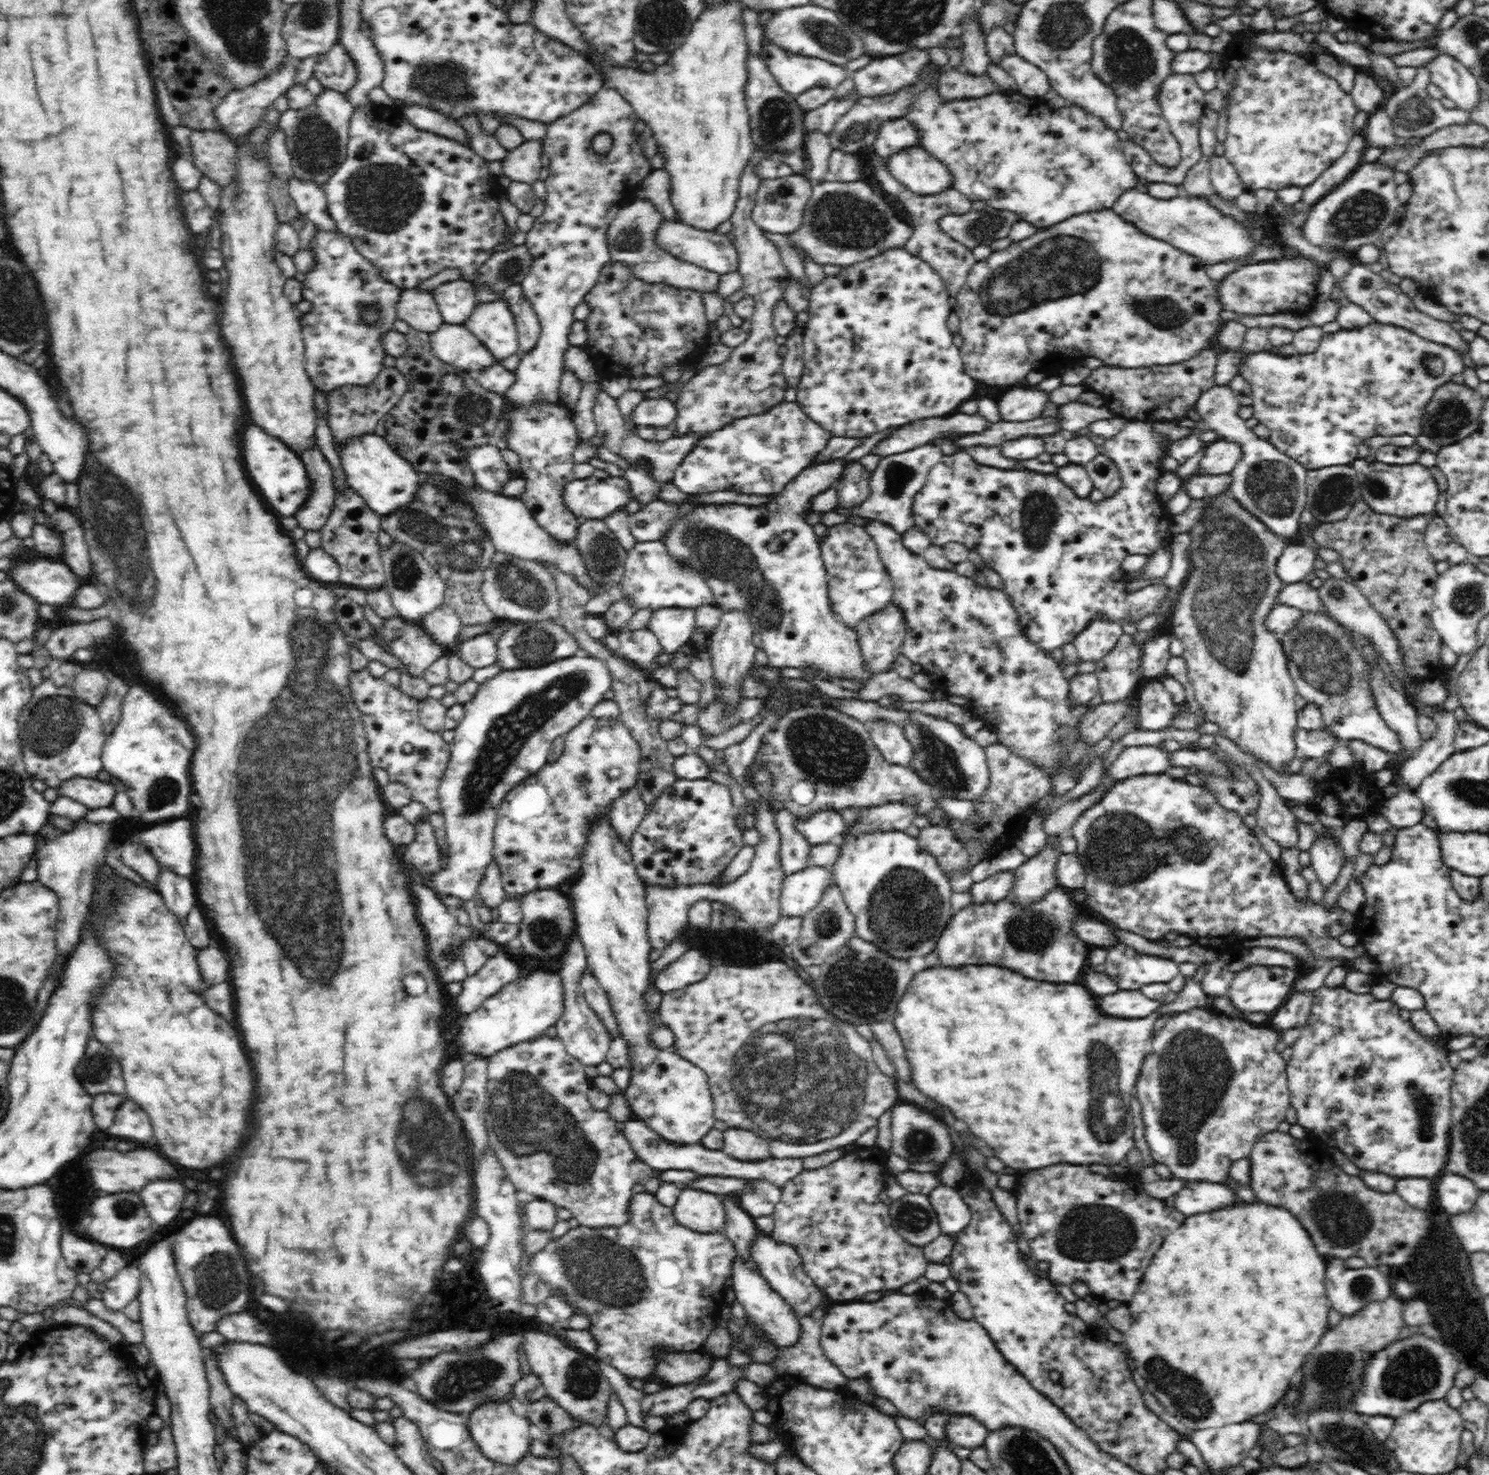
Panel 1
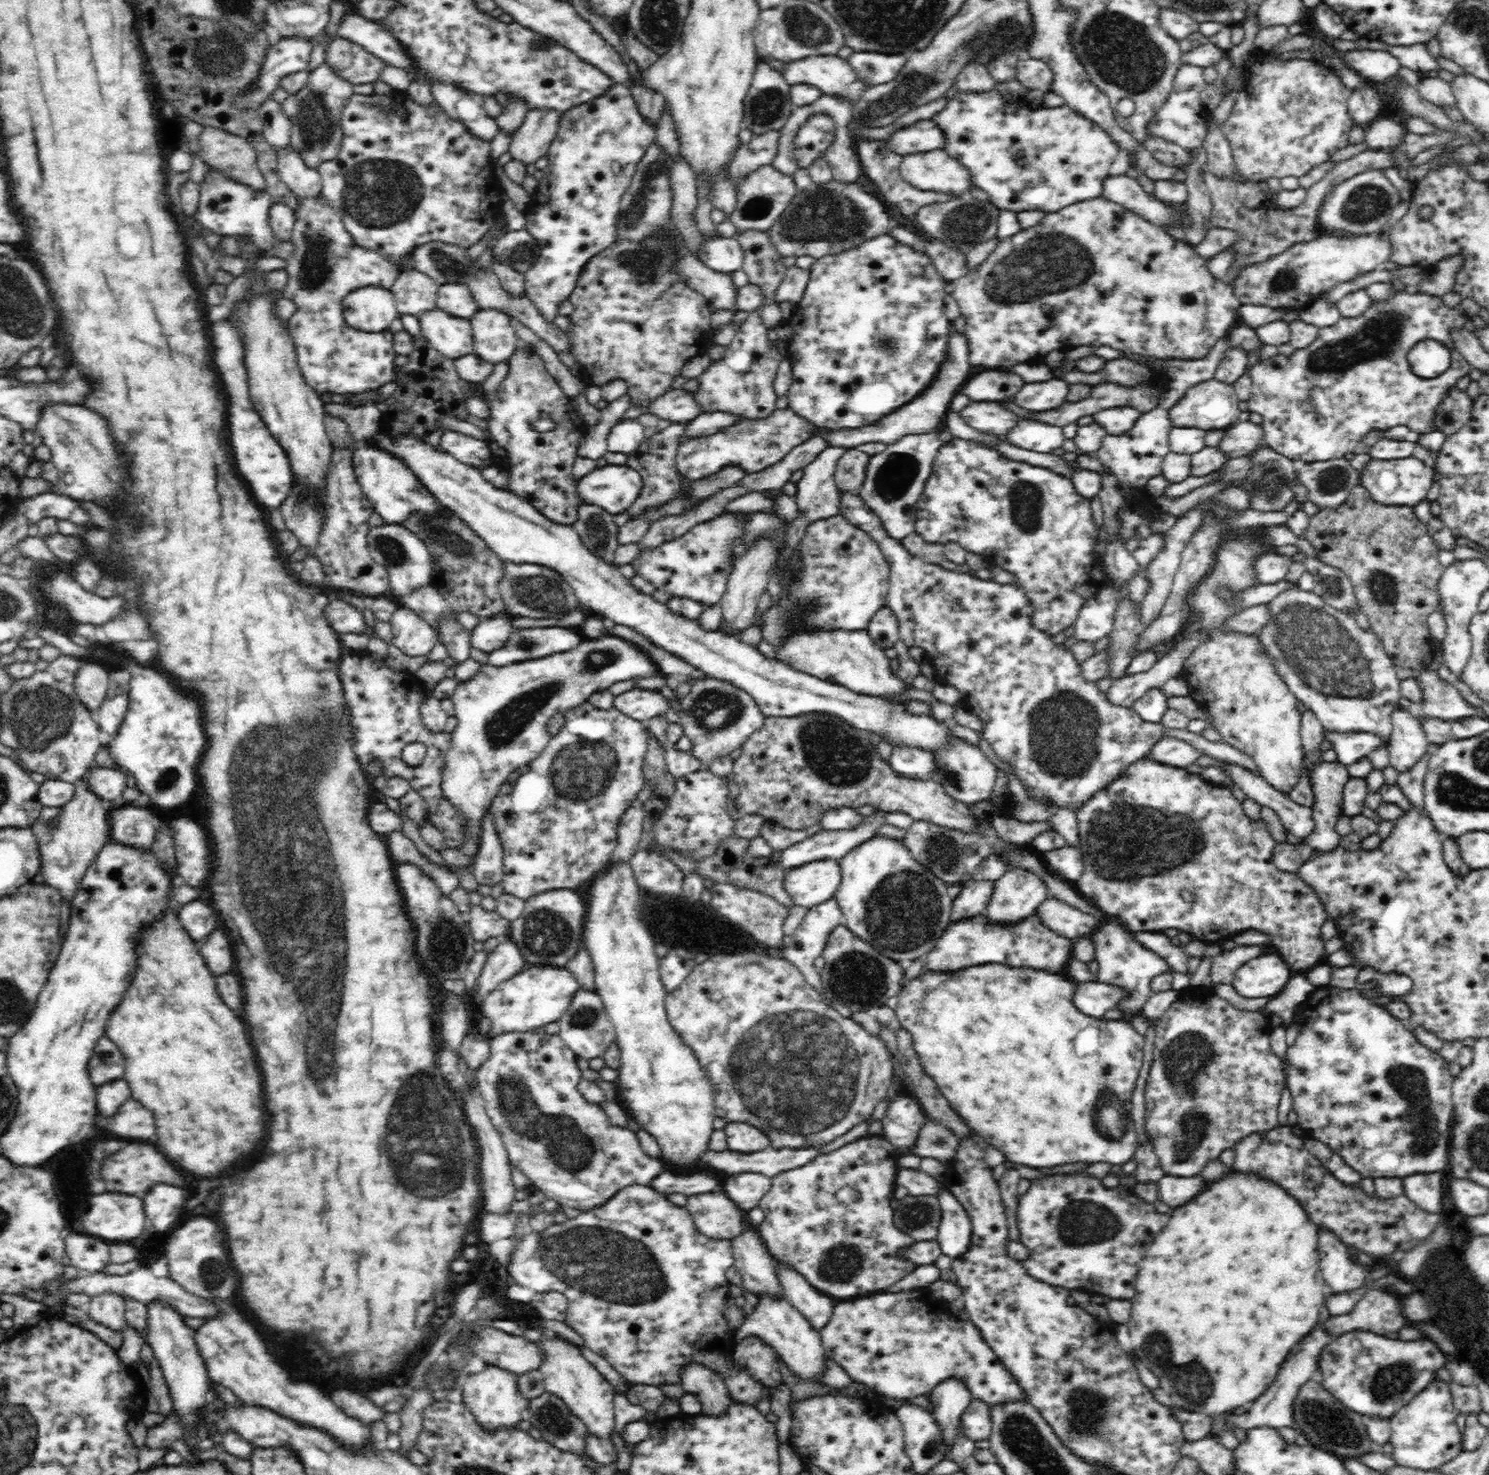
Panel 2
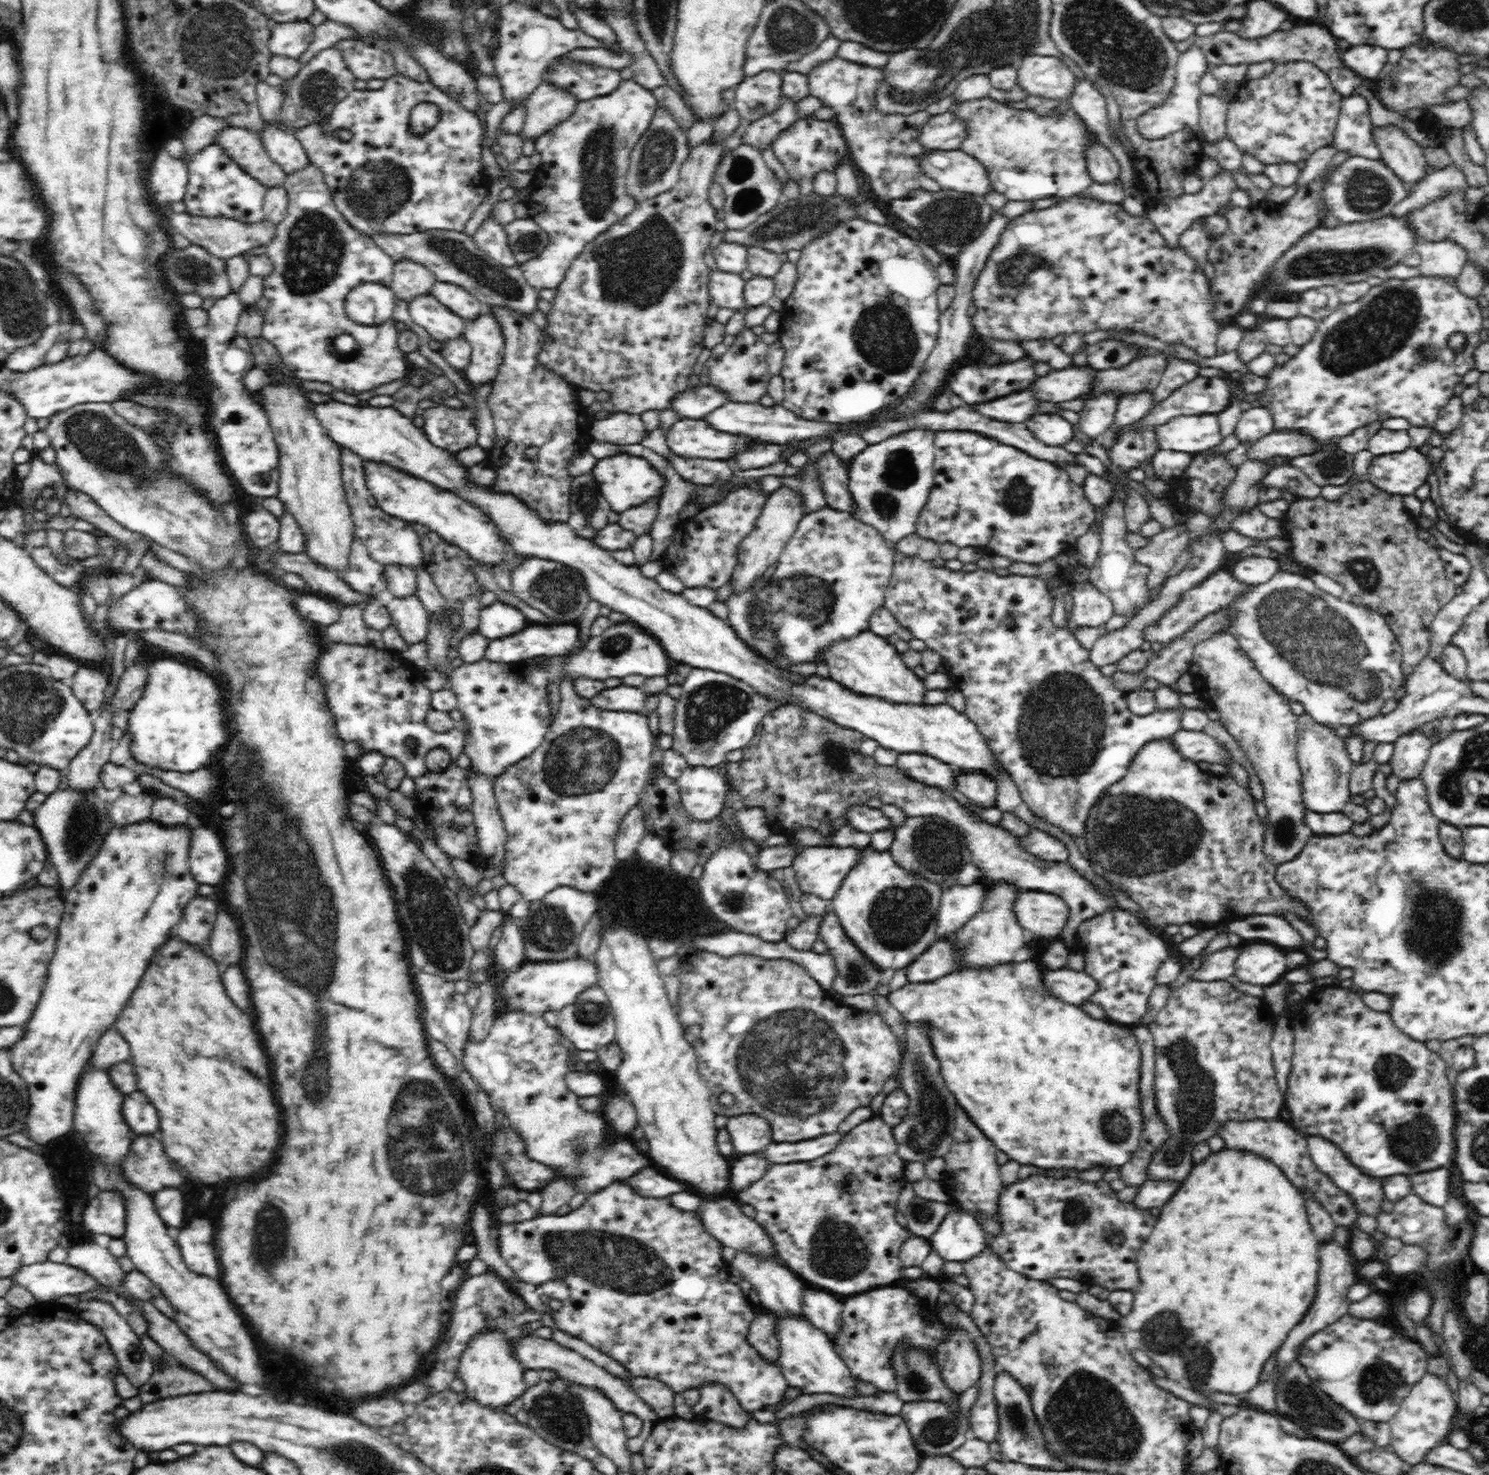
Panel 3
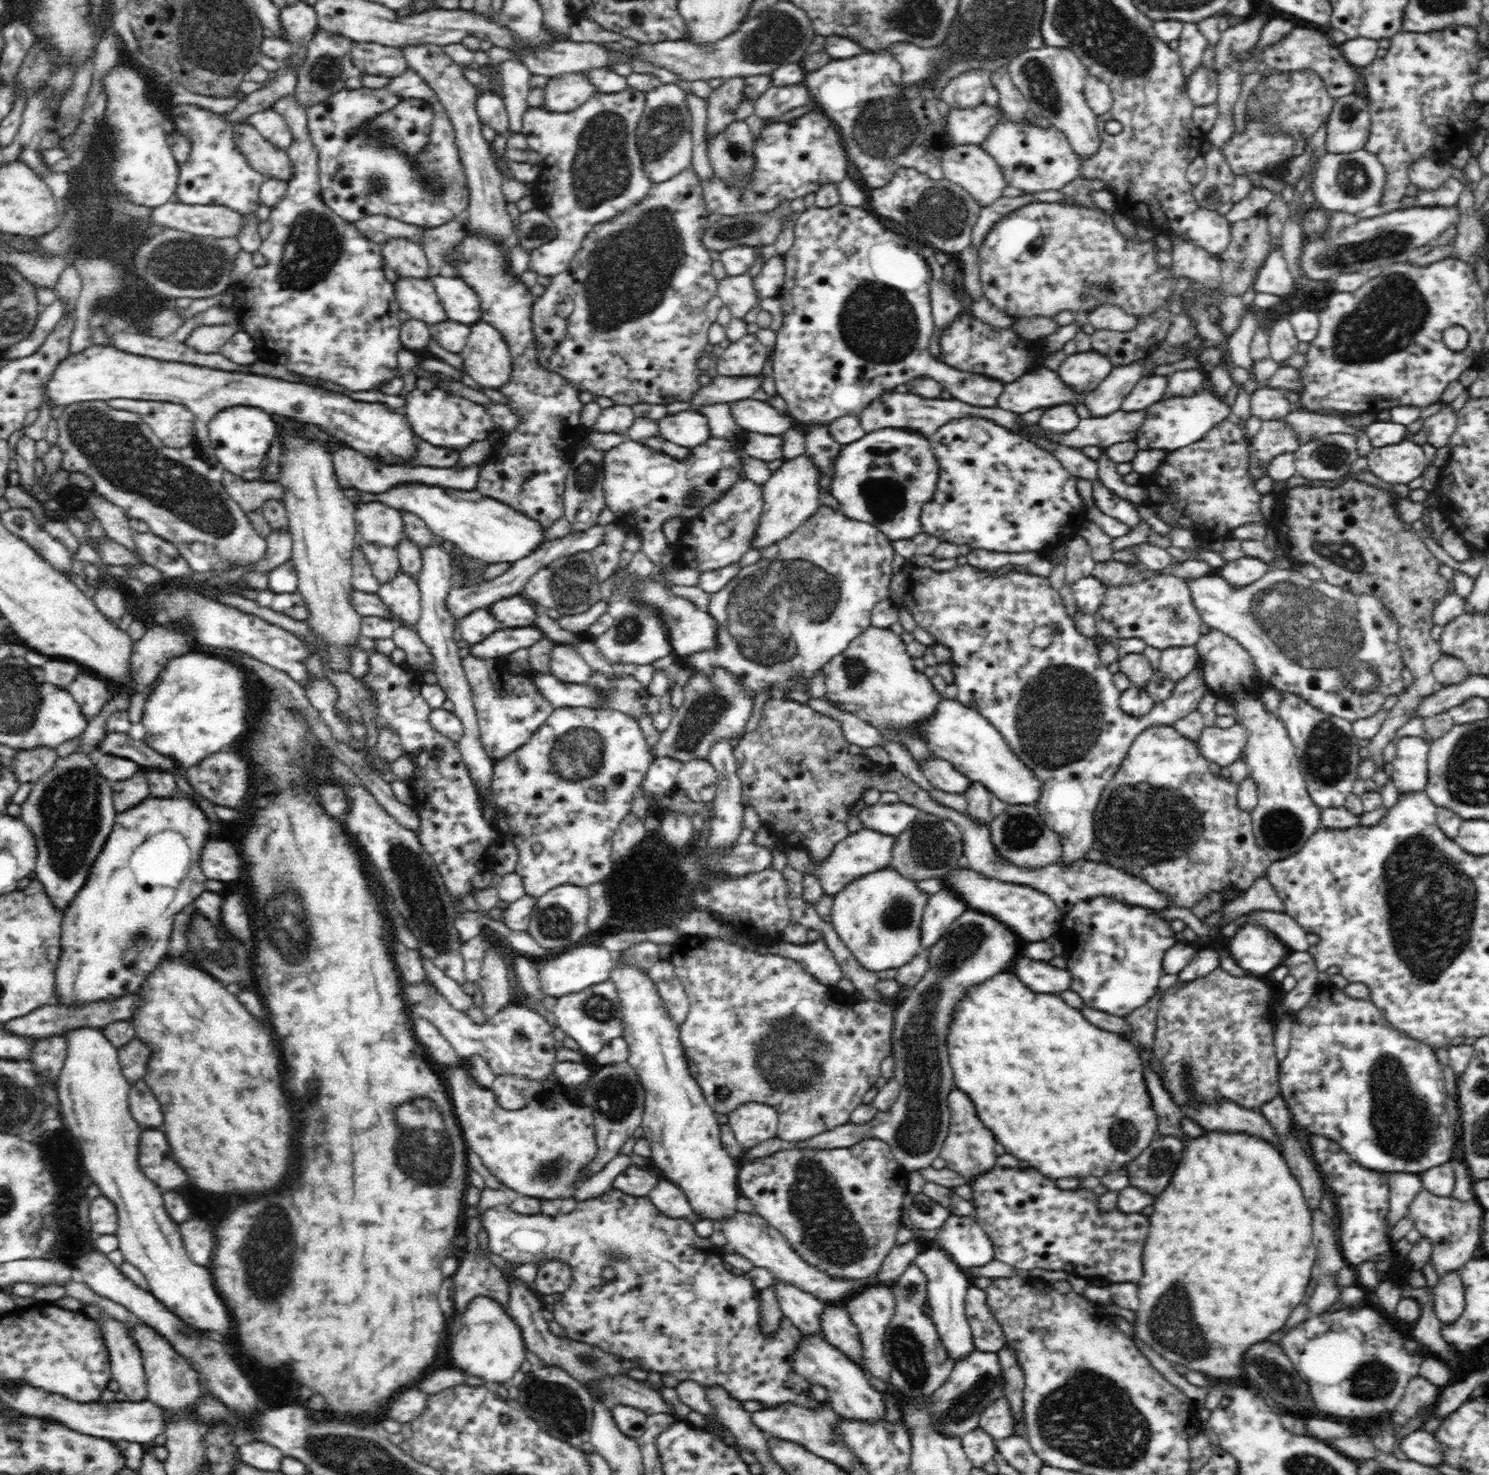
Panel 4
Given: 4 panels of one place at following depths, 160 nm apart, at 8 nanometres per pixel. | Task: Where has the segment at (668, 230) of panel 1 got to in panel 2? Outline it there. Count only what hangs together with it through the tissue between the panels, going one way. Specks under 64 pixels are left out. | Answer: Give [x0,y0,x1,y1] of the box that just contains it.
[698,233,743,274]

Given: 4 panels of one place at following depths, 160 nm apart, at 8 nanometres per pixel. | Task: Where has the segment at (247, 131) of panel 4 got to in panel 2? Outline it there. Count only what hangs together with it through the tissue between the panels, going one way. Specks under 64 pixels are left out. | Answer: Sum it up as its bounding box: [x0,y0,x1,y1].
[197,127,266,192]

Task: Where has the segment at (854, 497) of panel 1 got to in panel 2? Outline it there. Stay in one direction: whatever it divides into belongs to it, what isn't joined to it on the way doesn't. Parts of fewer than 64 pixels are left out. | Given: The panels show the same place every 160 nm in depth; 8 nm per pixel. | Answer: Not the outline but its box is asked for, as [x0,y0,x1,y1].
[834,448,869,494]

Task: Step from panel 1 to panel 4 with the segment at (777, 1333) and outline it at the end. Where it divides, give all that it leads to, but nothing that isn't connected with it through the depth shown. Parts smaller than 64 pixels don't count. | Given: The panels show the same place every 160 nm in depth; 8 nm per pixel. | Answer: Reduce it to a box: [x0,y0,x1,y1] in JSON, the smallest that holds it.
[791,1334,884,1424]

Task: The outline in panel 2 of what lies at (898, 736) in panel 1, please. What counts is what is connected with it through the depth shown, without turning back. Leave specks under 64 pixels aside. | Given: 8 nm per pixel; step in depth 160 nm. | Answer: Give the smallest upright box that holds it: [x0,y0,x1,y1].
[887,745,935,780]

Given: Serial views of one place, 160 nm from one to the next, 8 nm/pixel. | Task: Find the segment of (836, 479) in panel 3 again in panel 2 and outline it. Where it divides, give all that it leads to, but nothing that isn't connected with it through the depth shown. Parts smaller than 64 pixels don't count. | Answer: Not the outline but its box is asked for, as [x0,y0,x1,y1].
[840,493,1164,808]

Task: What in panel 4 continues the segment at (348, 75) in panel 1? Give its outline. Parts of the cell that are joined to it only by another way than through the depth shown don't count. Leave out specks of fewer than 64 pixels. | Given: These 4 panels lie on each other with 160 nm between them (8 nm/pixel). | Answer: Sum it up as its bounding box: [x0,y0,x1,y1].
[351,41,410,80]

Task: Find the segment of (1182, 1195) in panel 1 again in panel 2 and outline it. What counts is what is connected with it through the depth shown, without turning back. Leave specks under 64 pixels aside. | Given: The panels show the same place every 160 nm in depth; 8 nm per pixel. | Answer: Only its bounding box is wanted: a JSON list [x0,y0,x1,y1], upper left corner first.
[1158,1175,1206,1206]

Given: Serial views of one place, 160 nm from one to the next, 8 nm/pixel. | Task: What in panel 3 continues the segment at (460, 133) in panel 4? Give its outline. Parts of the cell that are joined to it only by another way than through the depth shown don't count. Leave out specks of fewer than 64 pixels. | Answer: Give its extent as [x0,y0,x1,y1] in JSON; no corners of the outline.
[473,217,518,267]

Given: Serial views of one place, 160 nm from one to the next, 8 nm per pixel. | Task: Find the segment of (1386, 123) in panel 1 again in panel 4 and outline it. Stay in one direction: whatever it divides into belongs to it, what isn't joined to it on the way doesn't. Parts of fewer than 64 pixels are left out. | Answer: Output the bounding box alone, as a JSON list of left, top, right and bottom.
[1408,157,1453,190]

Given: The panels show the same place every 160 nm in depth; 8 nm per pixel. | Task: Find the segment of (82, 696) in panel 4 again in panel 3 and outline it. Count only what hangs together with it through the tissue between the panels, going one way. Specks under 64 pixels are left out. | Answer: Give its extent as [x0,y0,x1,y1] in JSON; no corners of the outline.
[71,665,108,712]

